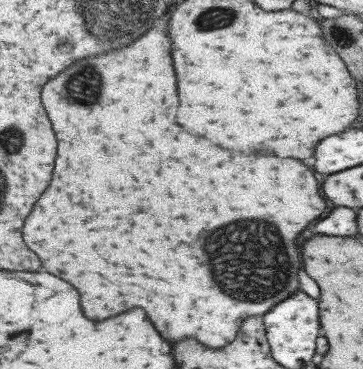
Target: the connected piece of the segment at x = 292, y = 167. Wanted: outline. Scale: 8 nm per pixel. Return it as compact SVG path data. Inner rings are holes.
M164 26L150 30L146 38L136 40L128 48L76 62L70 70L66 70L66 74L60 74L58 78L46 84L42 100L50 114L50 120L54 122L54 130L58 130L60 150L58 150L54 182L50 184L50 190L46 190L46 194L42 196L42 202L38 202L38 206L34 208L34 214L30 214L30 222L26 222L24 230L26 244L42 258L46 270L58 274L58 278L66 278L66 282L74 282L80 294L84 296L88 294L88 298L82 300L82 306L86 306L86 314L90 314L90 318L106 320L122 312L128 312L132 308L144 308L150 314L150 318L154 318L154 324L158 326L158 330L162 330L162 336L166 340L180 342L186 338L196 338L208 348L221 350L238 338L238 332L246 318L264 316L282 300L285 301L300 290L298 272L302 268L302 254L298 248L298 236L314 220L324 218L324 214L328 212L328 204L320 194L320 182L314 170L310 170L296 158L232 154L220 146L214 146L210 140L182 132L182 128L176 122L178 104L180 104L178 80L172 62L170 36Z

